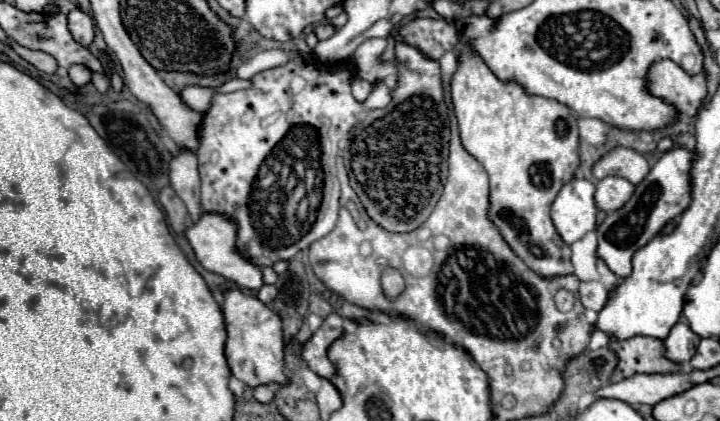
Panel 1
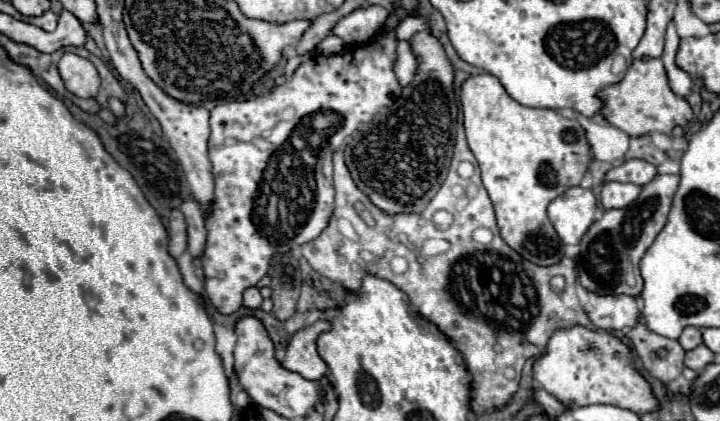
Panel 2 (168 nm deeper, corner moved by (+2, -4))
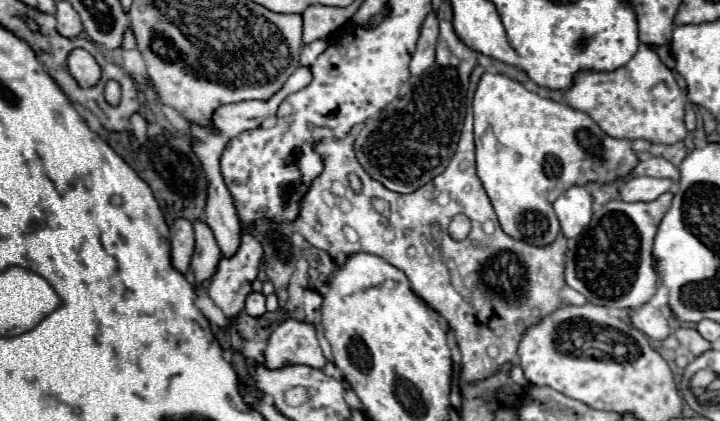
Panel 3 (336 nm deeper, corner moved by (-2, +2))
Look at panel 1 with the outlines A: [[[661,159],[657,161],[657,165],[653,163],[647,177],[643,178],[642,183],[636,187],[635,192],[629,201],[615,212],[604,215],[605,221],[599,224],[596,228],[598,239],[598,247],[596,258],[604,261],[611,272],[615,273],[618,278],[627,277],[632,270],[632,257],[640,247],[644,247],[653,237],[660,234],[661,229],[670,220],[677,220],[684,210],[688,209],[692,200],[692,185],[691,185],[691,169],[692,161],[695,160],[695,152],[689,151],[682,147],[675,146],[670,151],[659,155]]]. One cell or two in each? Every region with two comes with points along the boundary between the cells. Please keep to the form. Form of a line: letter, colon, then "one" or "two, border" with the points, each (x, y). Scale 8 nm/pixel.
A: one

